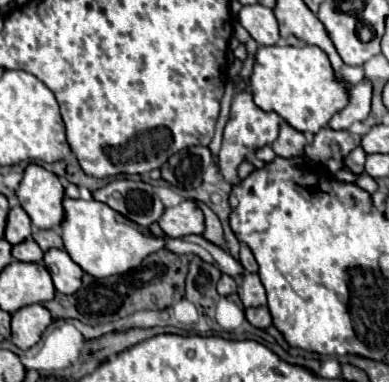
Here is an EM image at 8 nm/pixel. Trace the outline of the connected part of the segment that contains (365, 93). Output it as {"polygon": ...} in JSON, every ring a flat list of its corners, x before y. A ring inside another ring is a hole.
{"polygon":[[363,79,361,83,349,87,347,95,349,95,349,103,333,115,333,119,329,121,331,129,349,129,351,123,355,121,363,121,369,117,369,107,371,107,371,91,373,91,373,83,369,79]]}

